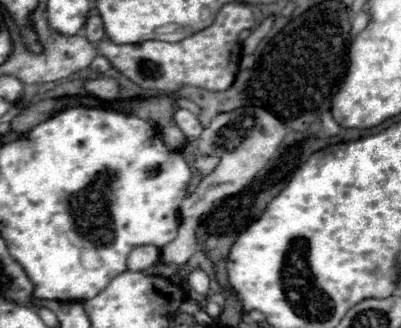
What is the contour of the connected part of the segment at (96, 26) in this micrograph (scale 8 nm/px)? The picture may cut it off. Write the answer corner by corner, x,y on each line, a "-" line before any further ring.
90,16
88,18
88,22
86,22
86,38
92,42
92,44
96,44
96,42
100,42
100,40
104,40
104,26
102,26
102,20
100,20
100,16

